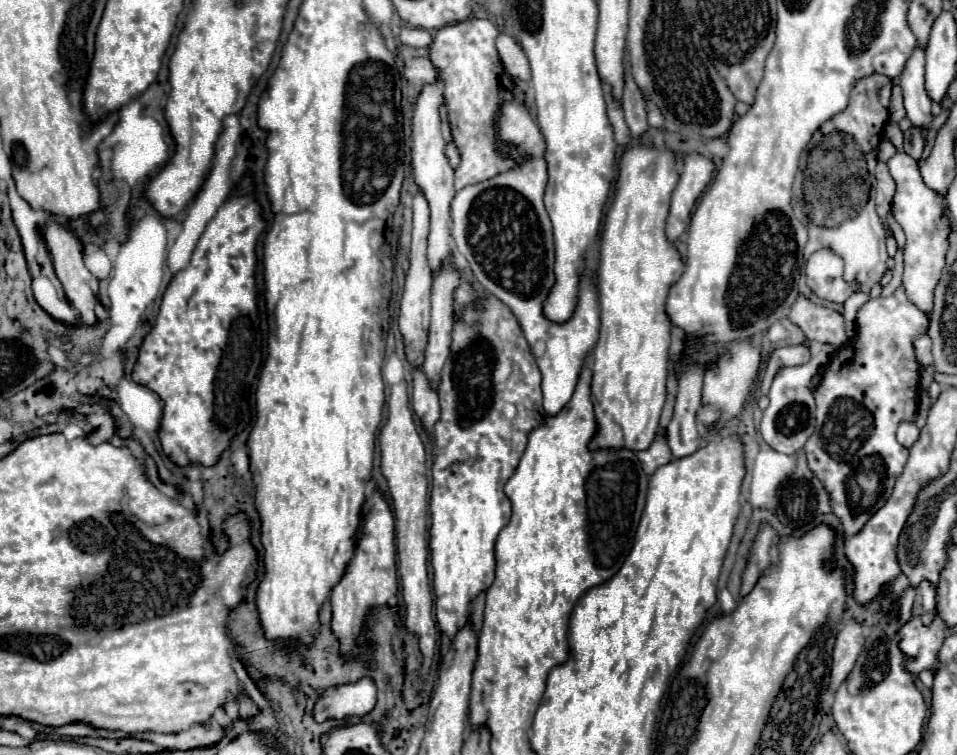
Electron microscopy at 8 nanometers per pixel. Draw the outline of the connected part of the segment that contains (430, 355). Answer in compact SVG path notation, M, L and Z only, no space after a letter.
M446 266L434 276L434 284L432 284L432 320L430 320L426 358L424 358L424 374L432 390L436 392L452 344L452 326L454 326L452 292L458 286L458 278L460 274L452 266Z

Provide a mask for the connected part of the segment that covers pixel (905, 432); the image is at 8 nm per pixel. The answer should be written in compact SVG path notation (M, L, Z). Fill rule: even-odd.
M900 422L898 424L898 442L902 446L910 448L918 440L918 434L920 434L920 430L914 422Z

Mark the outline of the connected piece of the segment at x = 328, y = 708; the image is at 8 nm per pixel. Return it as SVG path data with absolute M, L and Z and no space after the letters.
M362 678L356 684L326 690L314 708L314 718L324 722L328 718L342 720L346 716L364 716L376 704L376 686L370 678Z

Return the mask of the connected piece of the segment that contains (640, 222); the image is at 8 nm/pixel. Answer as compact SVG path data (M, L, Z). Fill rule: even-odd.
M636 146L630 148L628 152L624 152L622 160L620 160L620 176L618 176L618 186L616 186L616 196L614 202L606 214L606 224L604 224L604 236L602 236L602 250L600 250L600 266L598 266L598 302L600 302L600 338L598 344L592 352L590 358L590 370L592 370L592 402L594 402L594 412L596 412L596 434L590 440L590 450L624 450L630 444L630 450L634 452L642 452L646 450L658 432L658 420L660 420L660 412L662 406L666 402L666 376L668 376L668 348L670 348L670 320L664 312L664 302L668 296L668 288L682 276L684 270L684 262L680 260L680 254L676 252L676 248L666 240L664 234L664 222L668 216L668 208L670 208L670 194L674 190L678 182L678 174L674 172L674 152L666 150L666 152L658 152L654 148L646 148L646 146Z

